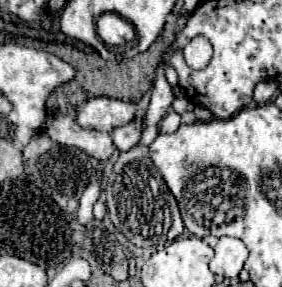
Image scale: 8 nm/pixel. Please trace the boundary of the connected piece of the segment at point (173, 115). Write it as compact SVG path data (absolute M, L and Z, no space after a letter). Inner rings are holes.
M169 110L169 114L161 120L161 128L159 130L163 130L163 132L175 132L179 126L181 126L181 116L177 112Z

